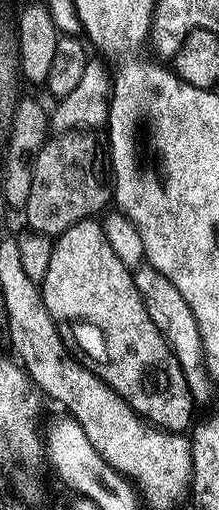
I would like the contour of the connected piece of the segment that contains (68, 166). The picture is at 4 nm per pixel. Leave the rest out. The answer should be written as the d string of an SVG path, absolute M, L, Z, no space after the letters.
M74 130L55 137L45 142L32 162L30 197L22 209L22 215L28 218L27 226L31 230L53 237L61 235L78 221L99 216L110 203L107 190L104 192L100 187L92 187L88 167L84 164L92 155L92 143L87 139L89 136Z

